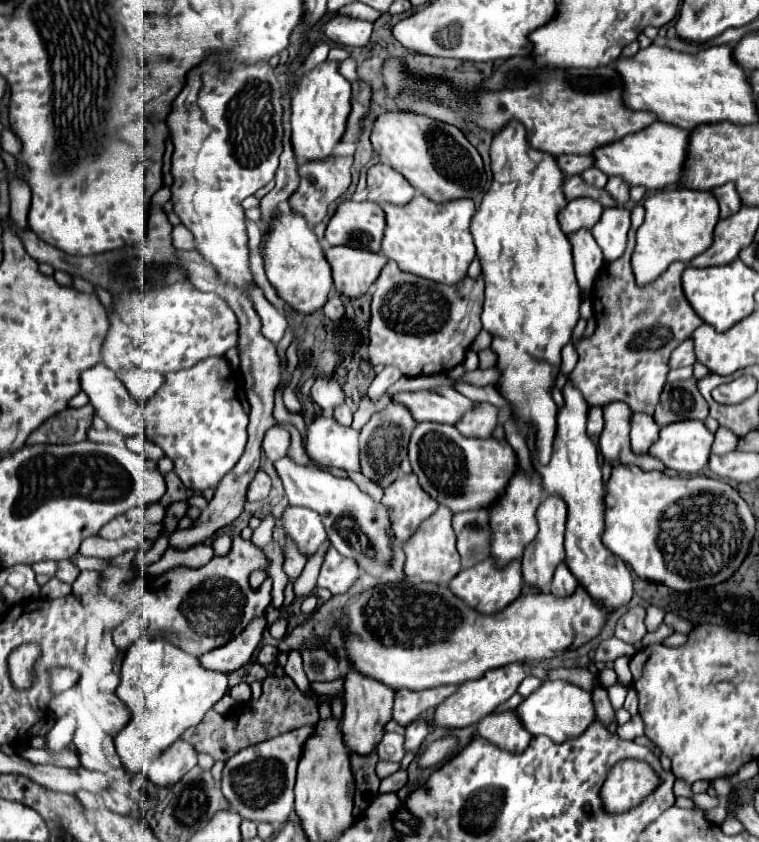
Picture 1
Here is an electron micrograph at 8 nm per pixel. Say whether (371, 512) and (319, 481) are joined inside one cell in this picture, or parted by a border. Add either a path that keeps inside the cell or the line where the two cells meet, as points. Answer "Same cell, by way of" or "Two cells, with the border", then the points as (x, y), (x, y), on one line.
Same cell, by way of (345, 495)

